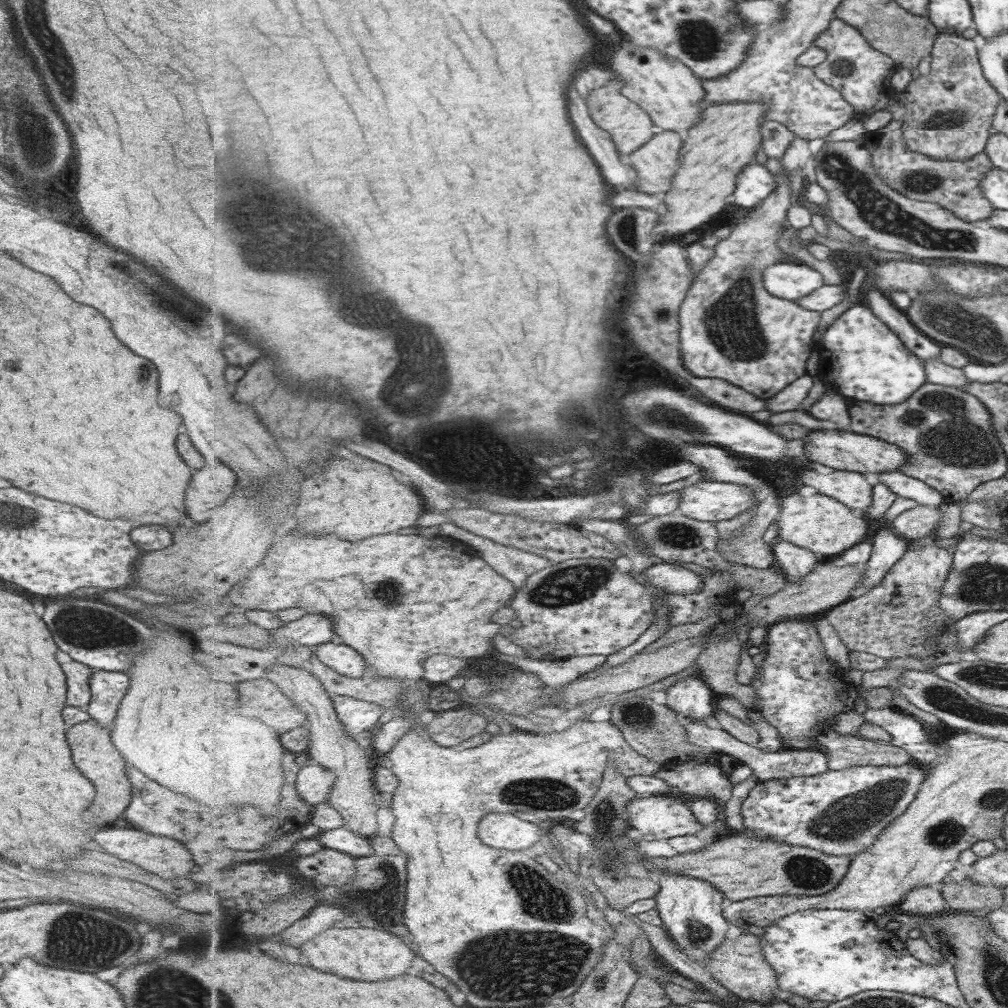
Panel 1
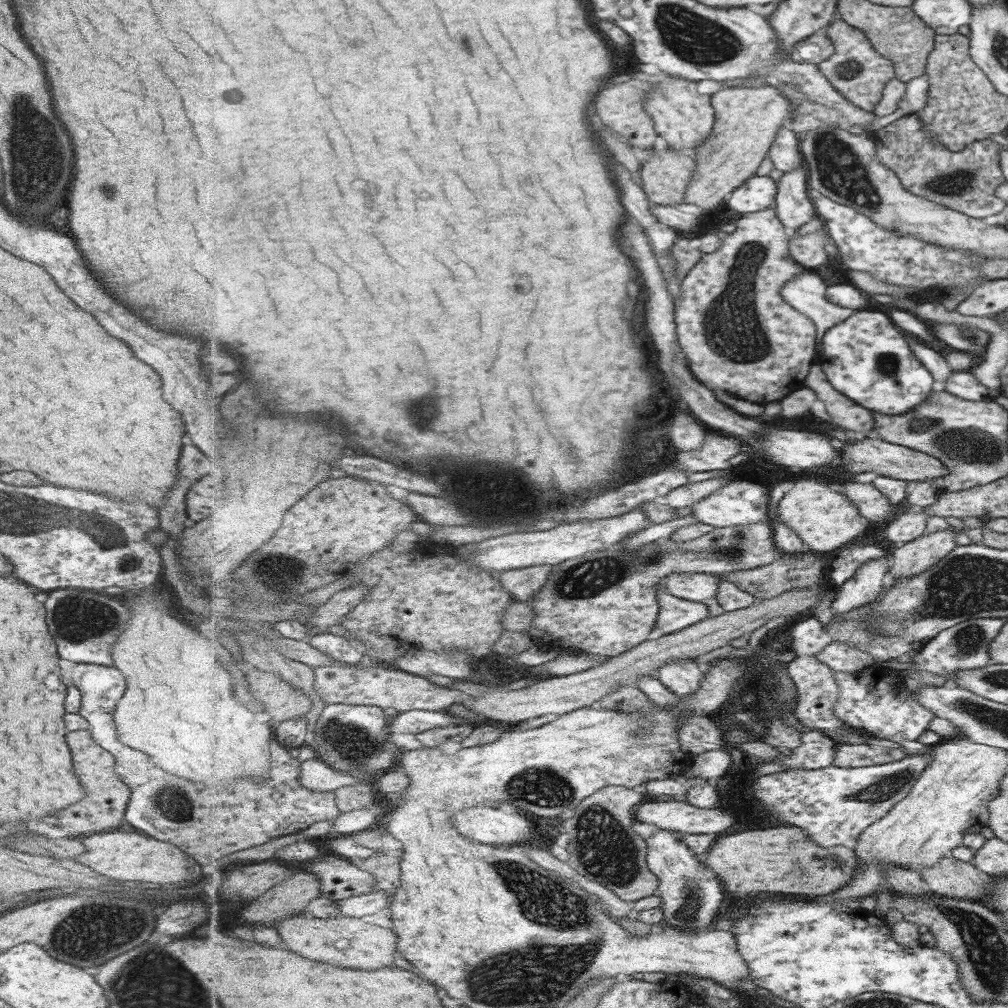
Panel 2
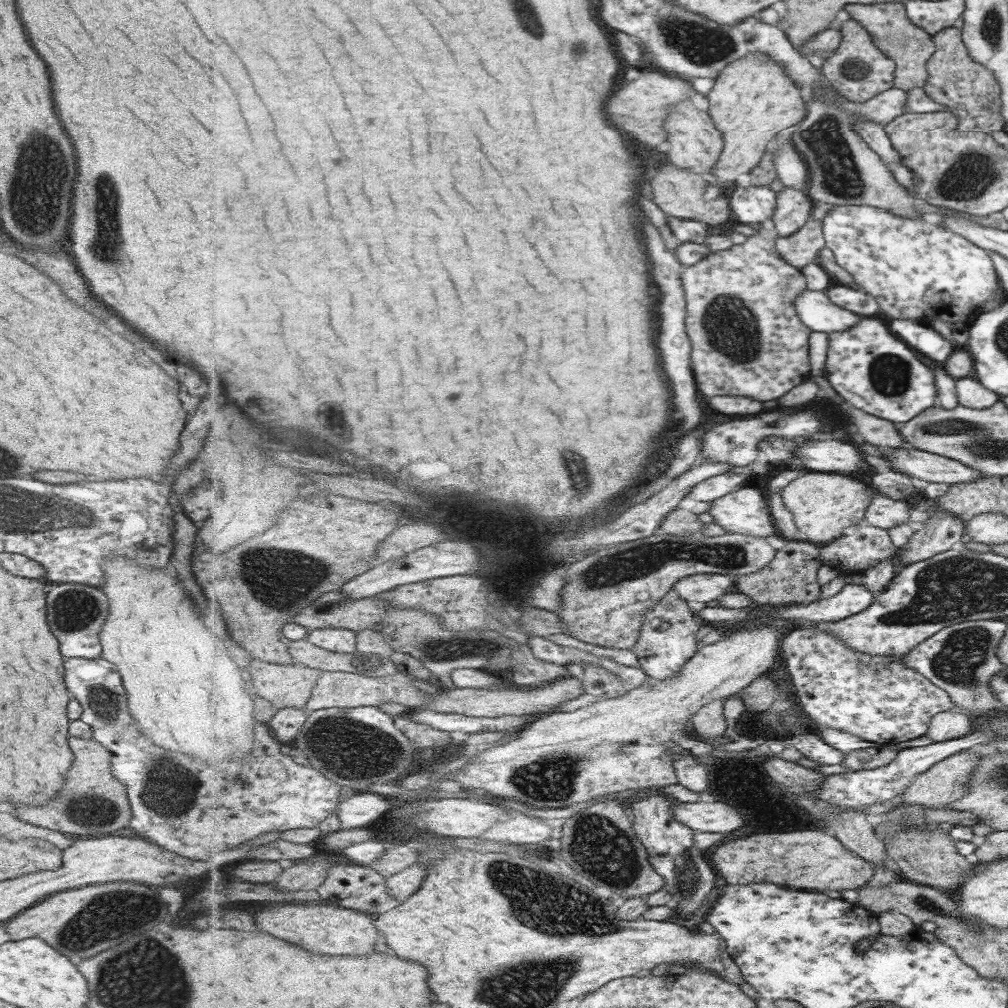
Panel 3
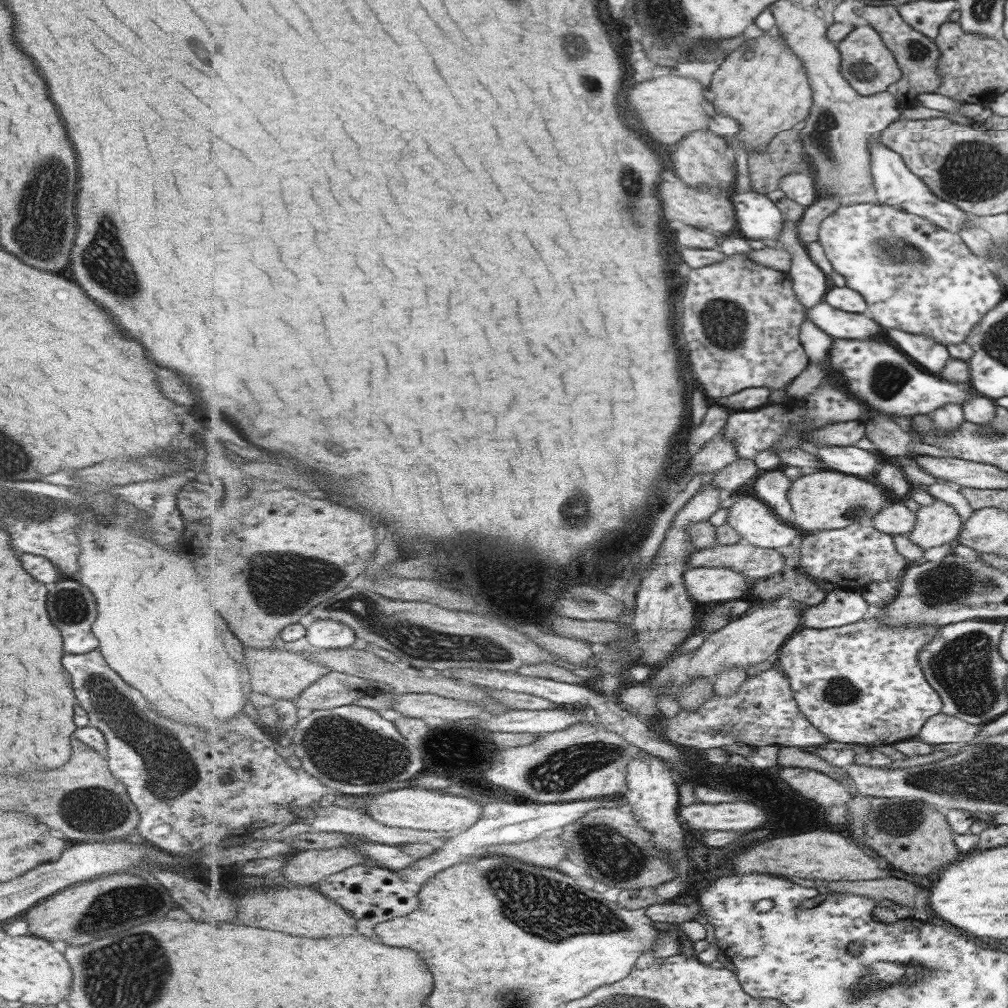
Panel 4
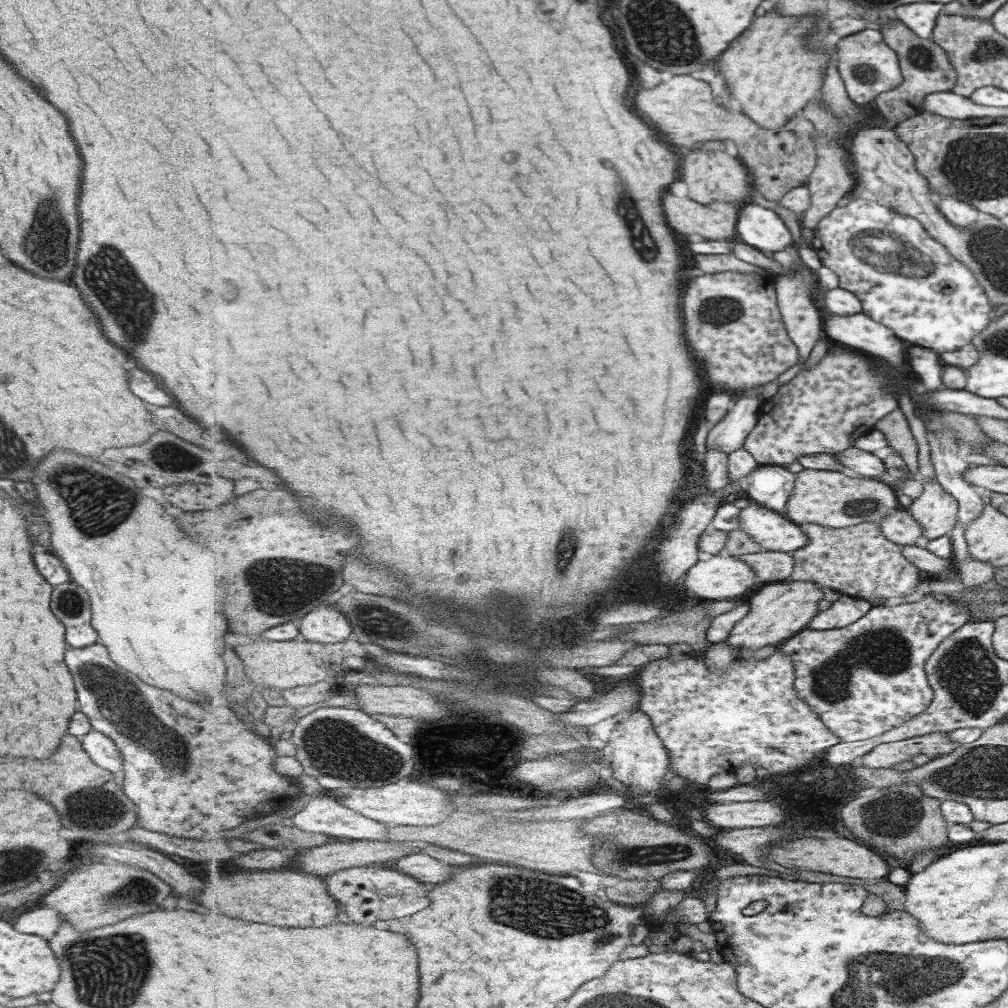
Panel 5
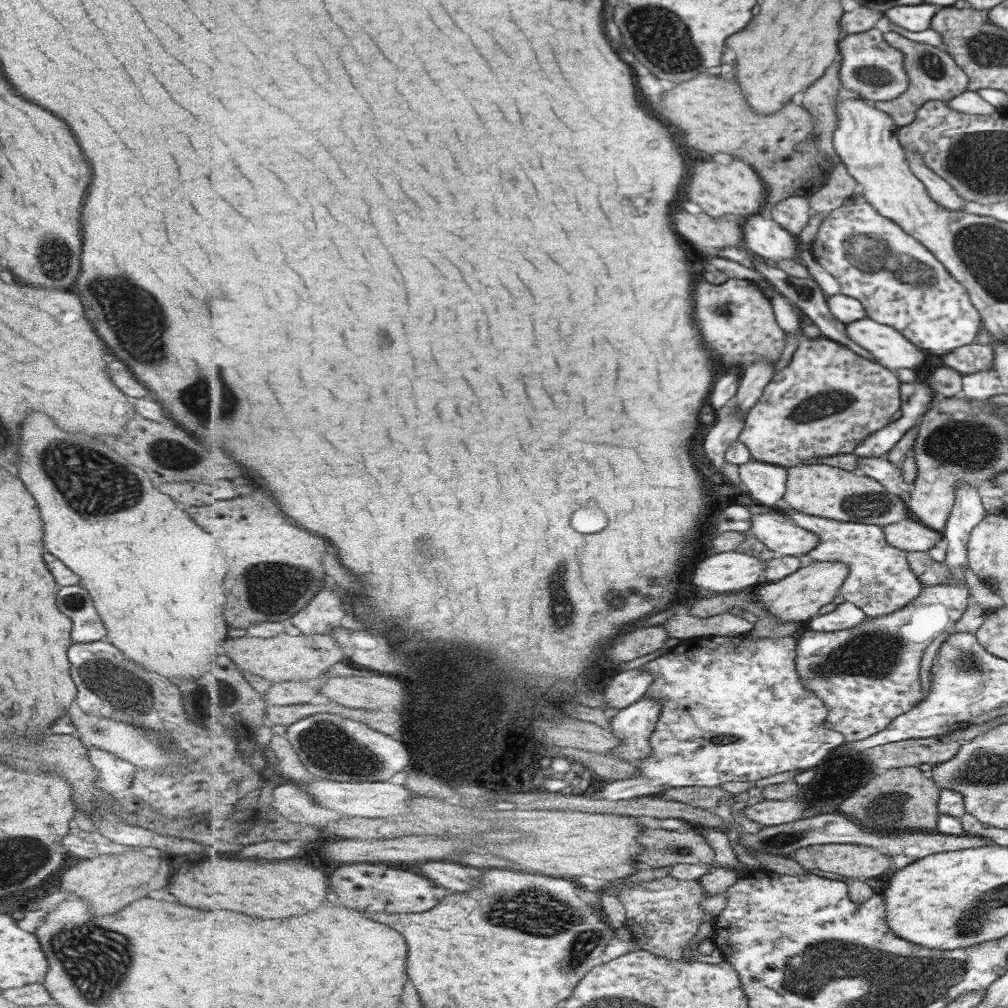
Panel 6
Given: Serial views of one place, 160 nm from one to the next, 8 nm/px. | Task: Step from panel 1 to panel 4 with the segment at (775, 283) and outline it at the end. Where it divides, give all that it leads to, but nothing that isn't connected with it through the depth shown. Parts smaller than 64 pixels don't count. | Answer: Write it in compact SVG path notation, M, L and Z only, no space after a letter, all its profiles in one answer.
M826 300L808 310L808 319L835 339L866 339L881 336L879 325L866 313L857 314L835 308Z

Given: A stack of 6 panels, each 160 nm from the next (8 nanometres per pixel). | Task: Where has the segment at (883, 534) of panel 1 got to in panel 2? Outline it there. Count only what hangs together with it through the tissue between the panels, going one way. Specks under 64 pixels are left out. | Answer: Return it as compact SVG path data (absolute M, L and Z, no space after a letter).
M892 545L884 550L885 554L880 559L866 562L853 578L838 586L831 604L834 615L875 602L883 590L883 574L888 571L891 551L895 546Z

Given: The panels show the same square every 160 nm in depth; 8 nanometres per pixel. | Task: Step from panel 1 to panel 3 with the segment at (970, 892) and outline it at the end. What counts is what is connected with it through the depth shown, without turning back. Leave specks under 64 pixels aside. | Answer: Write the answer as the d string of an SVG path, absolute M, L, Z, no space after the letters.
M922 824L920 830L913 834L901 832L901 848L899 848L899 836L884 839L882 844L885 854L898 868L898 879L909 883L946 892L957 891L963 879L971 877L976 869L973 860L963 858L958 854L955 841L949 838L947 832L941 829L939 824Z

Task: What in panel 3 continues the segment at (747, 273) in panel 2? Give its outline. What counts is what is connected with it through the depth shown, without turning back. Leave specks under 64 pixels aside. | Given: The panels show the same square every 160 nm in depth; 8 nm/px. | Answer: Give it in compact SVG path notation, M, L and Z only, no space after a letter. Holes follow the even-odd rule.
M757 223L754 224L756 230L758 230L754 235L748 236L746 241L741 244L733 245L729 250L719 250L717 252L708 254L700 263L696 265L686 267L683 269L682 273L682 283L684 284L684 289L686 290L686 297L687 297L687 332L689 332L689 336L691 336L691 340L693 340L693 346L695 346L695 350L709 350L709 352L713 352L713 354L725 354L725 356L693 356L693 368L695 368L695 374L697 374L697 382L699 382L699 390L703 392L703 394L707 394L707 396L751 396L751 398L755 398L755 400L759 400L761 402L767 402L771 400L778 401L781 399L789 390L793 390L795 386L799 386L799 384L803 384L805 380L809 380L812 376L812 362L810 358L810 337L812 336L812 332L814 331L812 328L809 328L802 320L800 315L796 309L796 298L808 288L808 278L804 275L804 272L801 268L793 266L789 261L786 261L783 257L784 253L780 253L777 248L777 239L778 234L777 231L772 227L769 223ZM737 300L741 300L743 302L743 306L749 310L749 314L753 316L753 320L743 320L743 318L739 318L739 316L745 316L743 312L741 312L741 308L737 308L737 312L733 312L733 306L737 304L737 306L741 306L741 302L737 302Z

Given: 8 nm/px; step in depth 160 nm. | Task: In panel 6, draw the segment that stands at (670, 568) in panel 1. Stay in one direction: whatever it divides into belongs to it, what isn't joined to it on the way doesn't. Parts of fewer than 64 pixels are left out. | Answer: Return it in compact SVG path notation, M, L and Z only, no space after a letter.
M743 552L715 553L694 570L692 582L700 589L729 593L767 581L765 560Z

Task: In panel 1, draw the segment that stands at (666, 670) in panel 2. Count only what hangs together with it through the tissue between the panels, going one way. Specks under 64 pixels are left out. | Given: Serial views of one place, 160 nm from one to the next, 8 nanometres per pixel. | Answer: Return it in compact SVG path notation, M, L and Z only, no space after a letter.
M698 674L679 679L667 690L667 705L680 717L714 724L713 691Z

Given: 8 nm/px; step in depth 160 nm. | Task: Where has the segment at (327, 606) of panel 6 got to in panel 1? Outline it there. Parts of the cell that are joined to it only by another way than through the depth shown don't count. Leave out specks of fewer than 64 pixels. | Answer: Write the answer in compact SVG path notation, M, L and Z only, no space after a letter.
M345 643L319 644L314 651L321 662L349 678L361 678L365 672L365 659L358 650Z

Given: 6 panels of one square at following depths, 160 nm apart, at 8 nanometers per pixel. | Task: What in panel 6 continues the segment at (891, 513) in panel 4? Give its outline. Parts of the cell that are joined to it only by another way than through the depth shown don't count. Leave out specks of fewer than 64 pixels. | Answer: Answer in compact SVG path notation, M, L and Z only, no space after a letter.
M915 518L905 519L883 527L884 538L905 552L923 552L941 539L941 534L926 527Z

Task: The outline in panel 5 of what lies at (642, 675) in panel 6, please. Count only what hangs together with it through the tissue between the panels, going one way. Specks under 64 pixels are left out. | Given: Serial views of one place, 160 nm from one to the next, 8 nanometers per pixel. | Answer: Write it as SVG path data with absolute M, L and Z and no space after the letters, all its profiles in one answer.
M632 683L621 684L612 692L594 696L591 699L577 701L566 713L559 713L560 720L572 726L588 727L601 720L607 720L617 714L628 714L639 710L642 692Z

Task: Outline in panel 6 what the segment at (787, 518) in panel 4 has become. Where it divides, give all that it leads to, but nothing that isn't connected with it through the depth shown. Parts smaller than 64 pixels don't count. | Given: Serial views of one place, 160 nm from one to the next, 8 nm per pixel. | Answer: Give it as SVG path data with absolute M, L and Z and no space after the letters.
M753 459L739 465L739 476L740 480L747 487L747 496L753 496L757 500L757 504L773 506L773 510L777 510L777 503L784 499L787 493L788 469L788 467L755 461Z

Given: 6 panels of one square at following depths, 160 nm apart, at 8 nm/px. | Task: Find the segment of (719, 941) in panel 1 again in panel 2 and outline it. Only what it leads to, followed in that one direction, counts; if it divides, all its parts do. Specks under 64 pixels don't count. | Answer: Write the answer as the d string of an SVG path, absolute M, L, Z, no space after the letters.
M655 829L646 840L648 846L648 866L649 869L660 879L660 888L657 896L662 900L661 908L664 911L663 923L670 926L680 927L685 931L698 931L699 934L705 934L715 929L717 922L721 922L723 917L721 910L725 910L725 882L705 866L705 858L699 858L699 855L693 853L685 843L682 835L676 830Z

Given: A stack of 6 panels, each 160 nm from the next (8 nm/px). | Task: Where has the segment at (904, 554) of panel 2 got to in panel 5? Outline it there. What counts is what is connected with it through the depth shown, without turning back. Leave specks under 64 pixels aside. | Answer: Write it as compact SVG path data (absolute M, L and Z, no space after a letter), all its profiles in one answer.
M923 482L923 490L905 510L923 527L924 540L949 535L957 520L956 500L939 483Z

